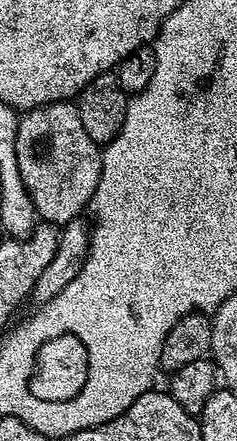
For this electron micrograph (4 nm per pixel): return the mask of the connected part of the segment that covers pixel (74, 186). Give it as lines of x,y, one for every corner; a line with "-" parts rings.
57,100
54,104
45,104
39,108
31,108
21,113
18,121
18,129
16,130
16,160
20,166
20,176
24,178
24,186
28,190
28,194
34,203
34,211
45,223
57,224
59,226
79,219
83,215
82,211
91,207
94,199
94,191
100,182
100,170
102,169
102,153
100,145
92,142
92,138
88,138
88,134
84,130
83,124
80,122
80,114
78,113
77,103

